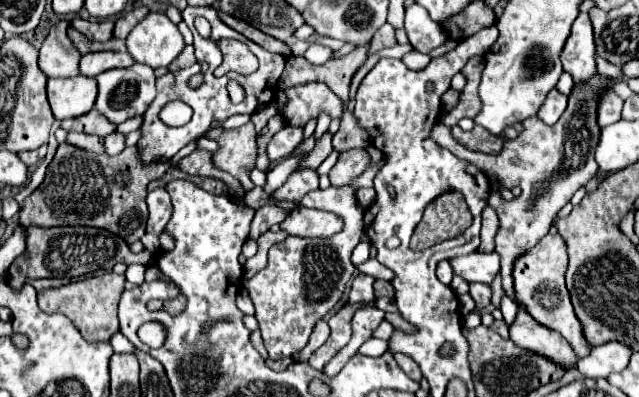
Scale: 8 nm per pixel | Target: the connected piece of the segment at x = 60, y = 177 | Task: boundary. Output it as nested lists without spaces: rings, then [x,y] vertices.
[[[60,143],[52,163],[48,165],[46,179],[44,183],[26,199],[24,209],[20,211],[20,225],[30,227],[58,227],[58,225],[90,225],[90,227],[100,227],[108,229],[128,243],[140,241],[142,235],[146,233],[146,221],[148,221],[148,207],[146,207],[146,187],[150,181],[160,179],[166,171],[170,169],[168,163],[152,163],[152,167],[144,167],[138,159],[136,147],[126,147],[118,155],[96,155],[88,153],[84,149],[72,147],[70,143]]]

